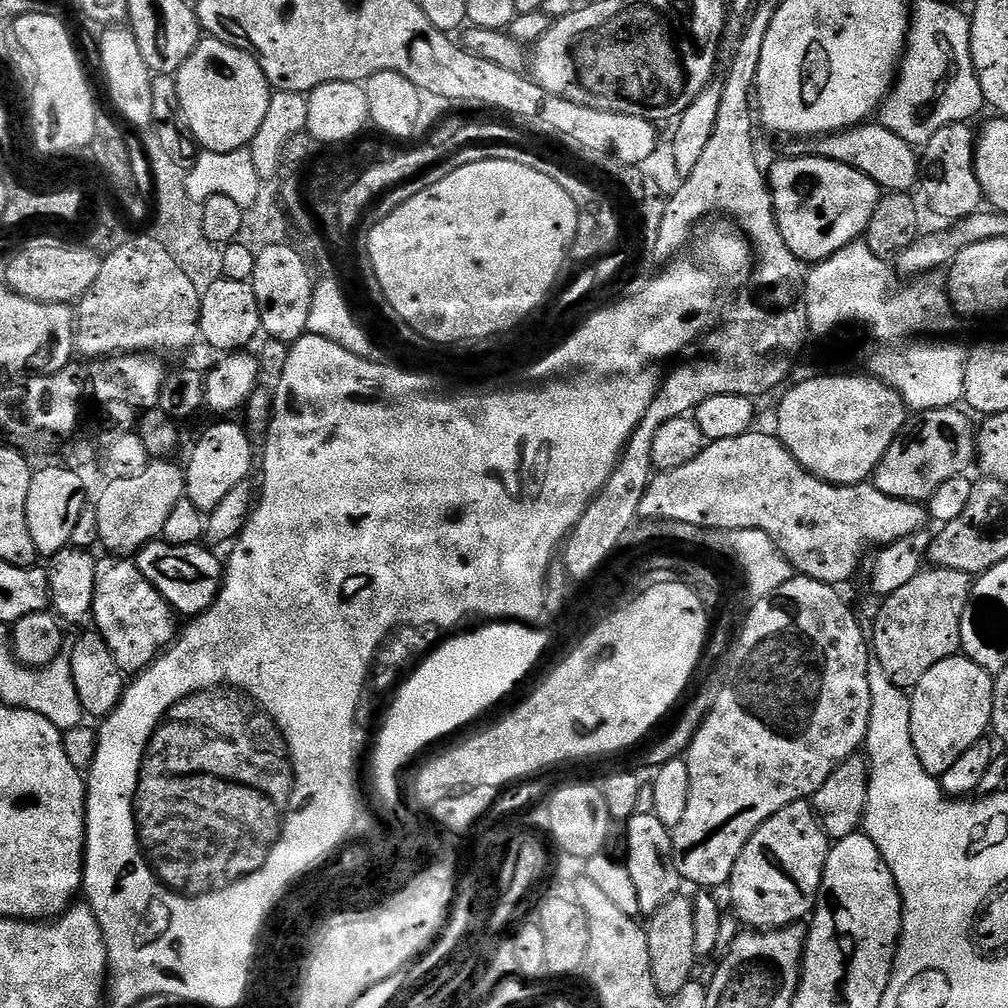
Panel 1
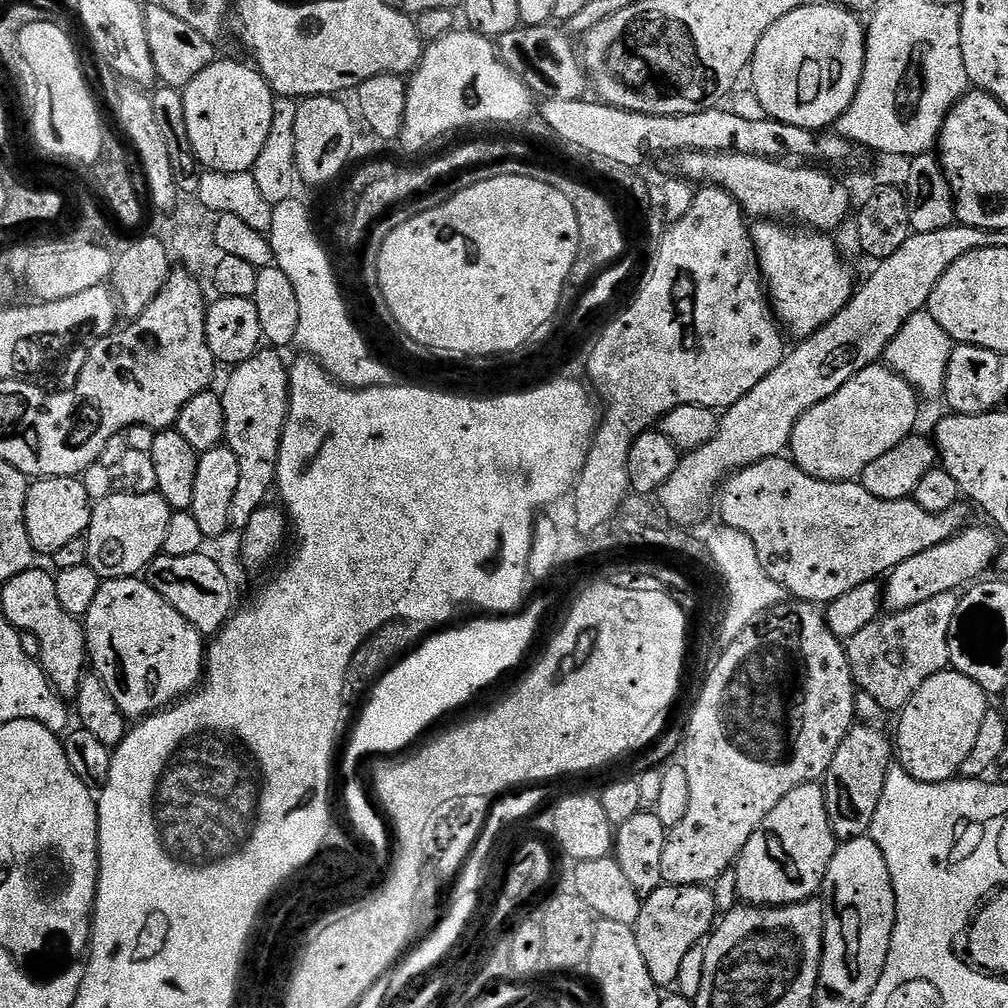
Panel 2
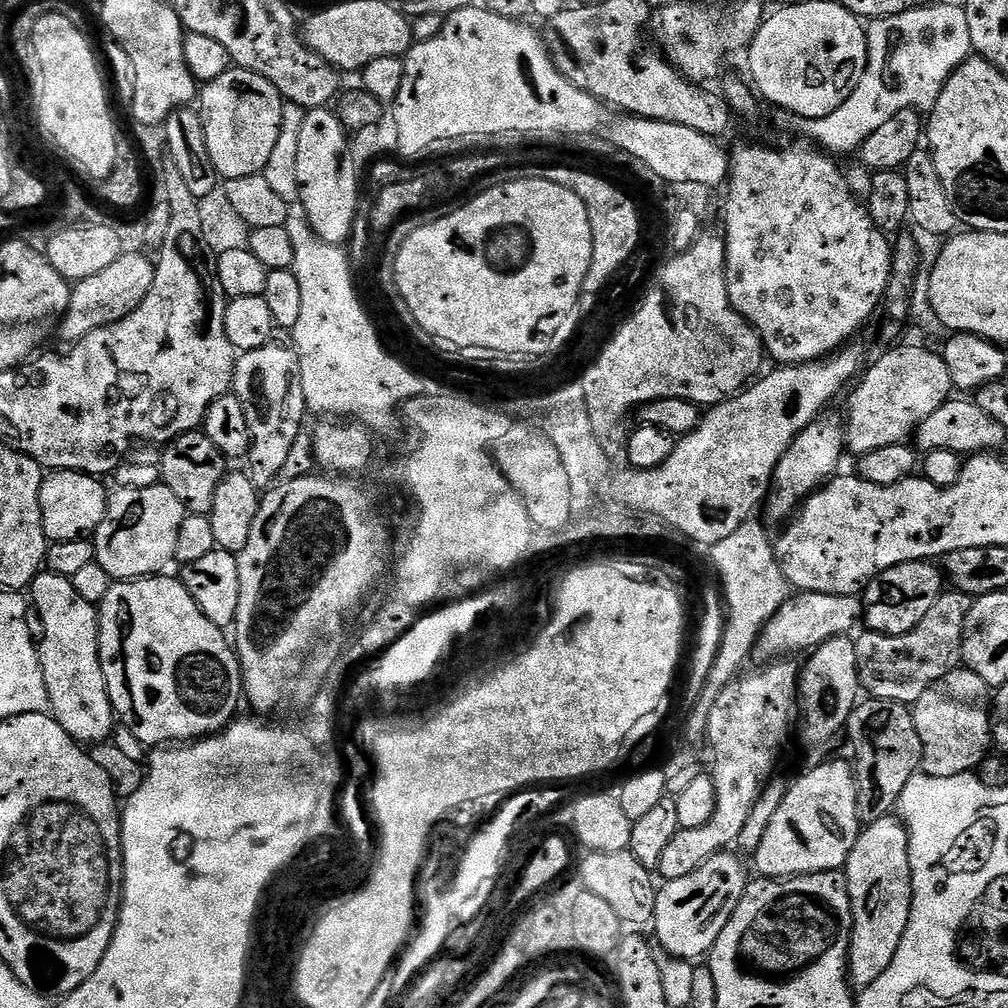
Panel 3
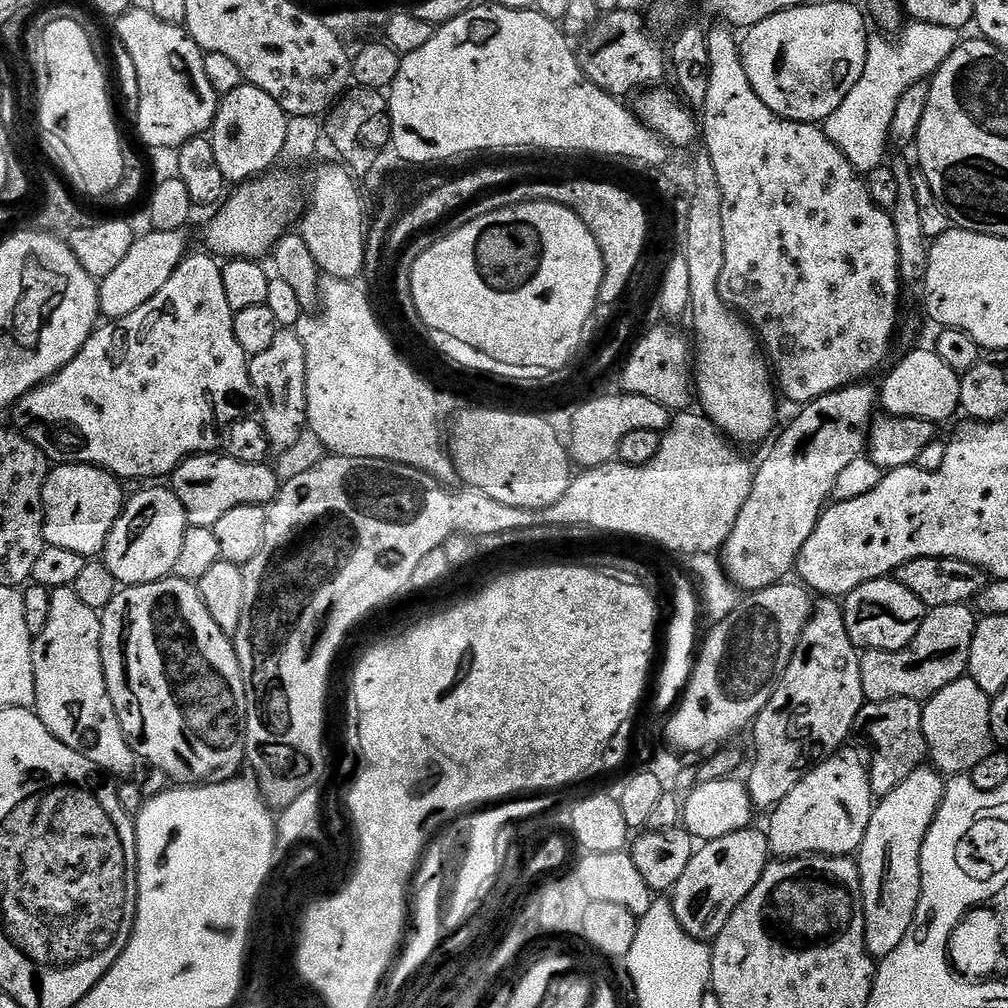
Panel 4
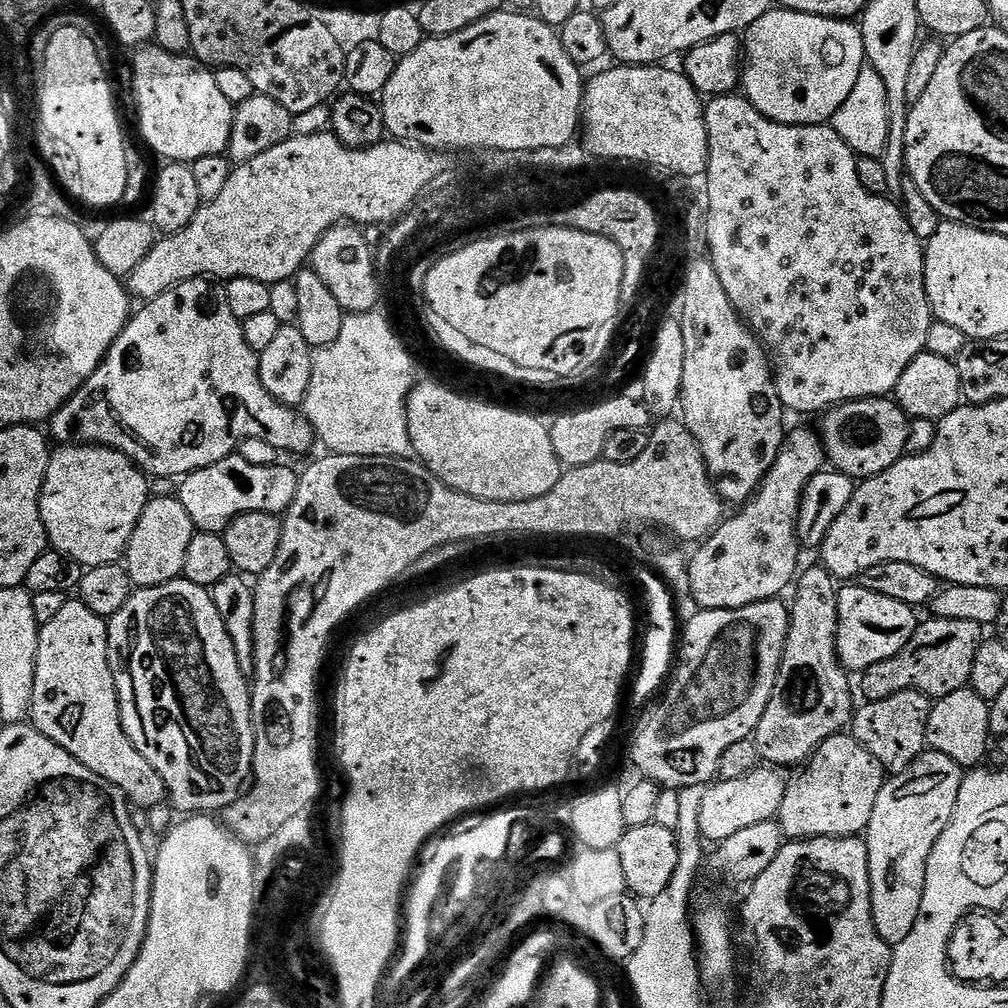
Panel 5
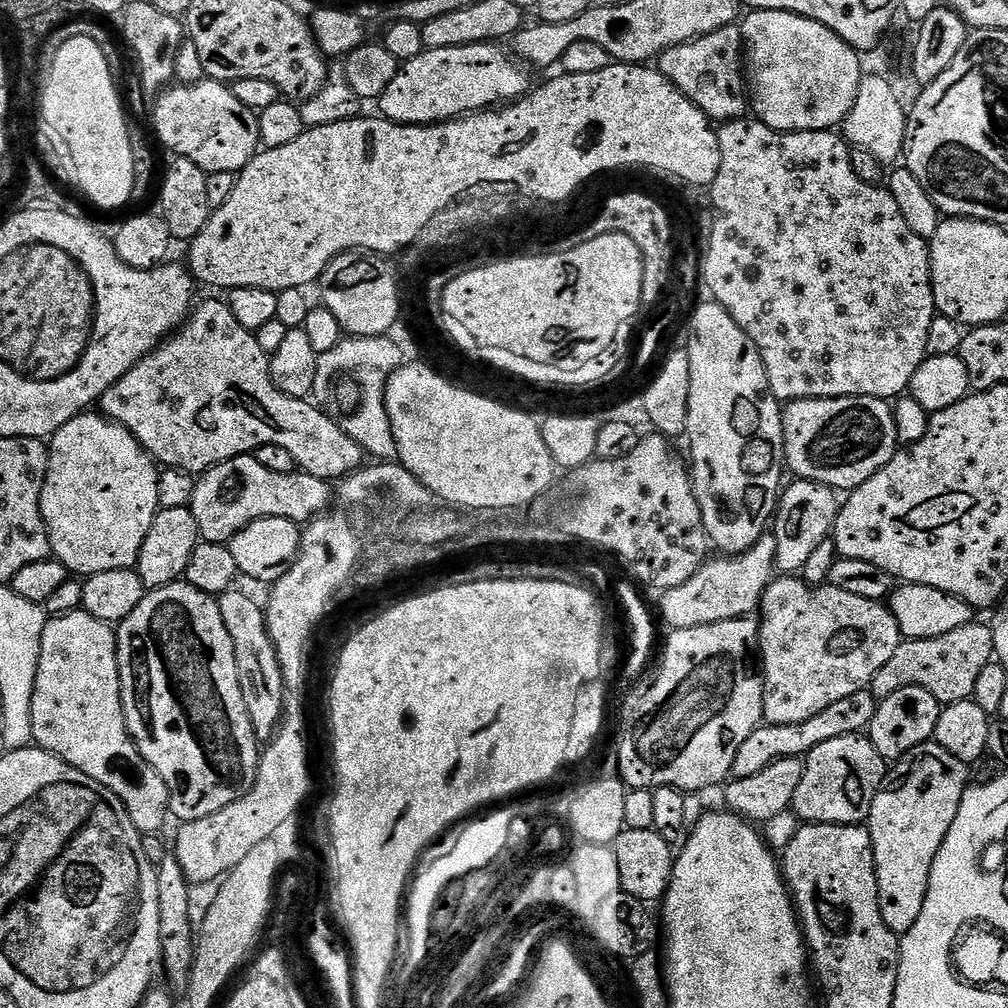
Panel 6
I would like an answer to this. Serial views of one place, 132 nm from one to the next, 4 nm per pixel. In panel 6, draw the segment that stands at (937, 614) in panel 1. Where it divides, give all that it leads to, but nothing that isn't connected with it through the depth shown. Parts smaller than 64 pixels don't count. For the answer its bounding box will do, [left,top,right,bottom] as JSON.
[870,622,995,706]

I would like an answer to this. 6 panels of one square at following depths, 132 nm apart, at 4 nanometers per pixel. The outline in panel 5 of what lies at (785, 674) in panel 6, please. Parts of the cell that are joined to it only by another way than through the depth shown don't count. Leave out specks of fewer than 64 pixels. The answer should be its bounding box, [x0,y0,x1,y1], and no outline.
[836,586,918,674]

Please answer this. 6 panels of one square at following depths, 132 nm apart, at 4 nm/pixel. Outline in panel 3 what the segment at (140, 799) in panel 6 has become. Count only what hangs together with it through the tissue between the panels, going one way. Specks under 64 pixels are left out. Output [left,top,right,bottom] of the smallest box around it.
[30,570,114,746]

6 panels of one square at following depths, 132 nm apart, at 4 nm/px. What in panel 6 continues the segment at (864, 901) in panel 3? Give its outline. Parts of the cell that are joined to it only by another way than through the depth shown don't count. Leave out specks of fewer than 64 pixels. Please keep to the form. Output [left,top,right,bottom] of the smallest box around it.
[866,742,970,933]

